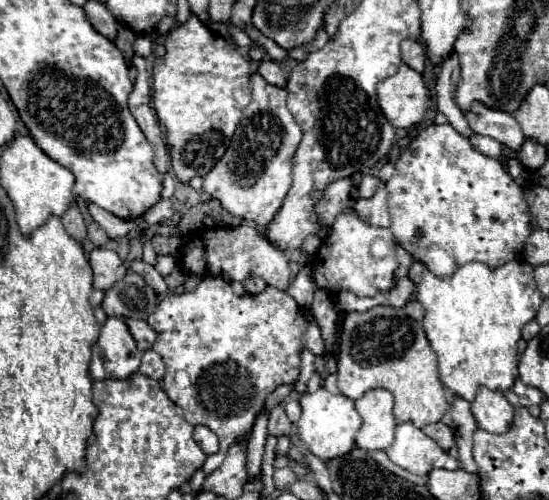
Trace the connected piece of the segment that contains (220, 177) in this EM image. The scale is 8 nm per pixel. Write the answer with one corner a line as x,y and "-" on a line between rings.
257,73
251,75
249,89
253,99
243,111
245,117
241,117
231,145
221,161
203,177
203,191
213,199
219,199
223,209
231,215
239,215
245,221
267,227
275,219
285,195
291,189
291,167
293,155
301,143
301,127
285,105
285,89
269,85

